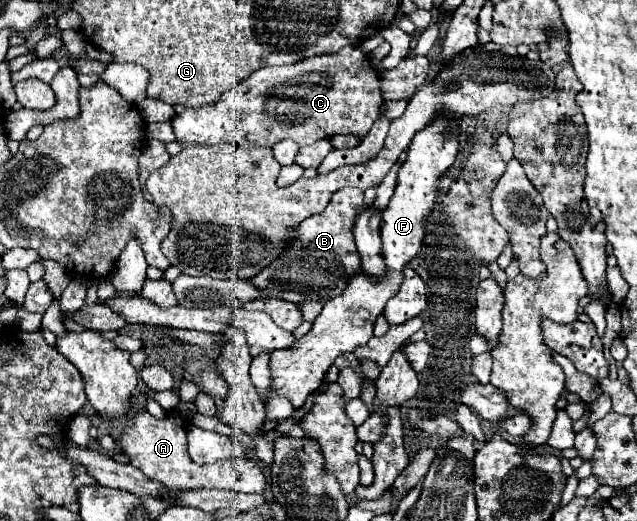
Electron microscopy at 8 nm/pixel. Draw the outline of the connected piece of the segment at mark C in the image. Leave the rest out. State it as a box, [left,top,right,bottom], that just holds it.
[170,47,384,147]

